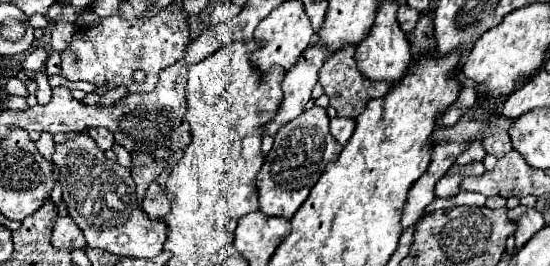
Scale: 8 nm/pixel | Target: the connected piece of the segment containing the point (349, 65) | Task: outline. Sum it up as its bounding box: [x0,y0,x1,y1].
[319,45,387,119]

